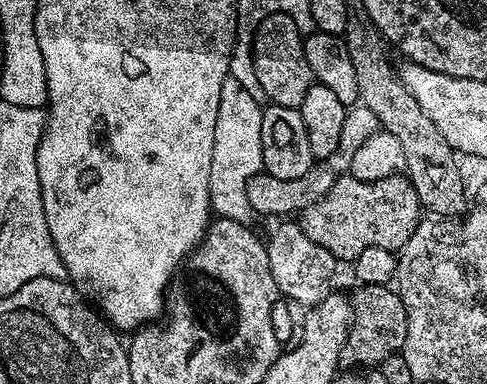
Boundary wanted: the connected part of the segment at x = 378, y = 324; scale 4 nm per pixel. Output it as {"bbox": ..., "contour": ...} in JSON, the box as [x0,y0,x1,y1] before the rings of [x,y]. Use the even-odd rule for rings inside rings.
{"bbox":[338,285,408,367],"contour":[[[362,285],[352,293],[352,324],[338,364],[380,367],[384,359],[401,354],[407,331],[408,319],[398,292],[384,285]]]}

